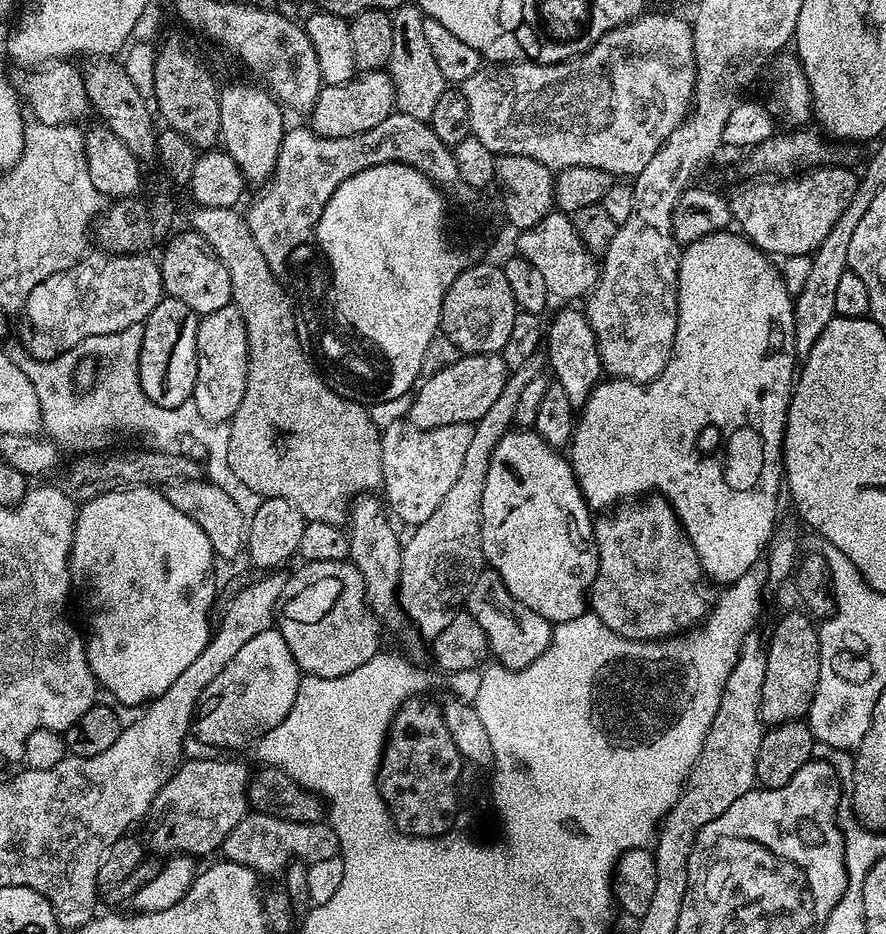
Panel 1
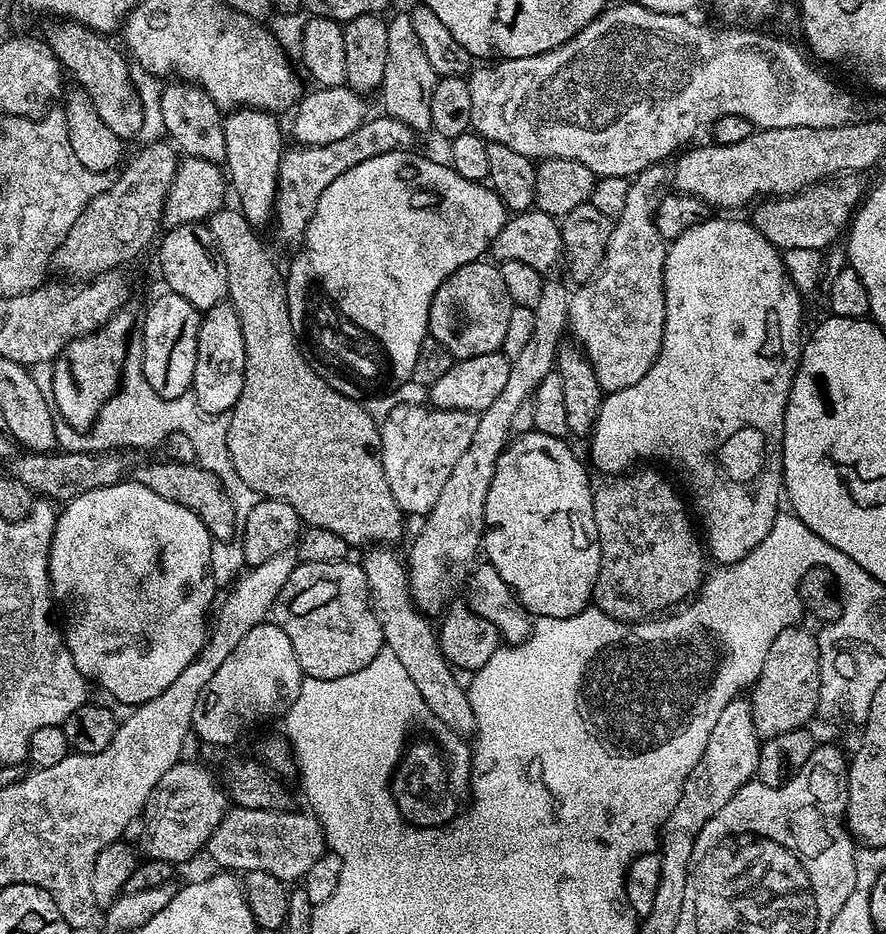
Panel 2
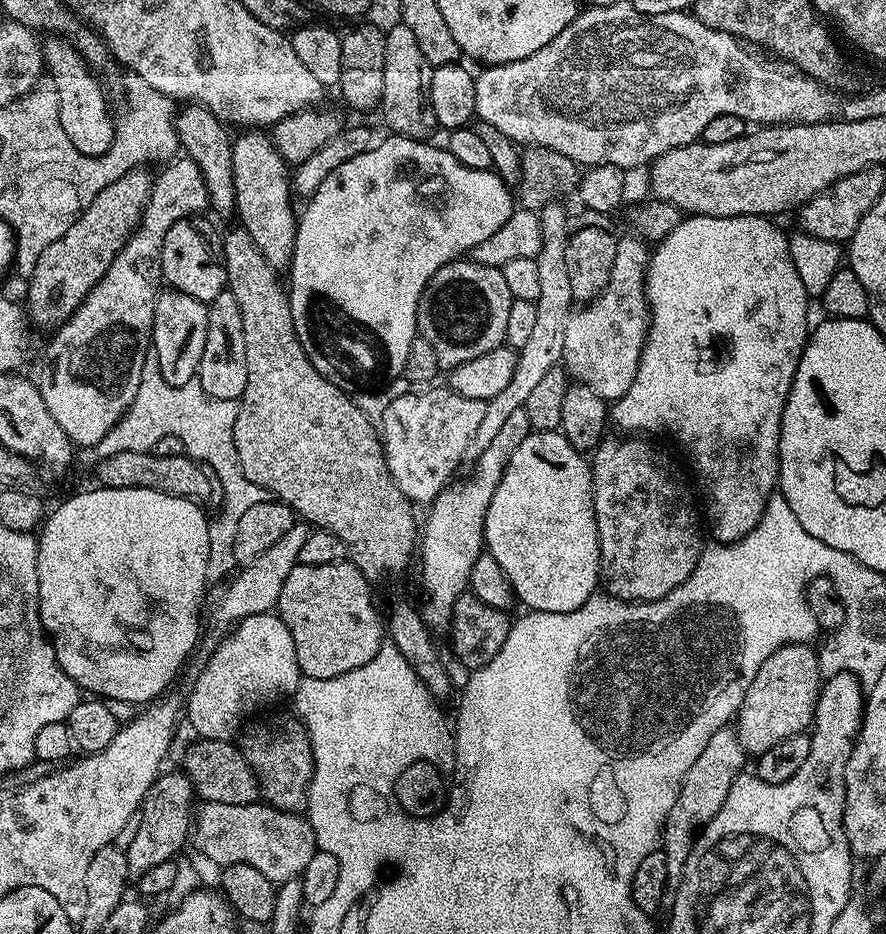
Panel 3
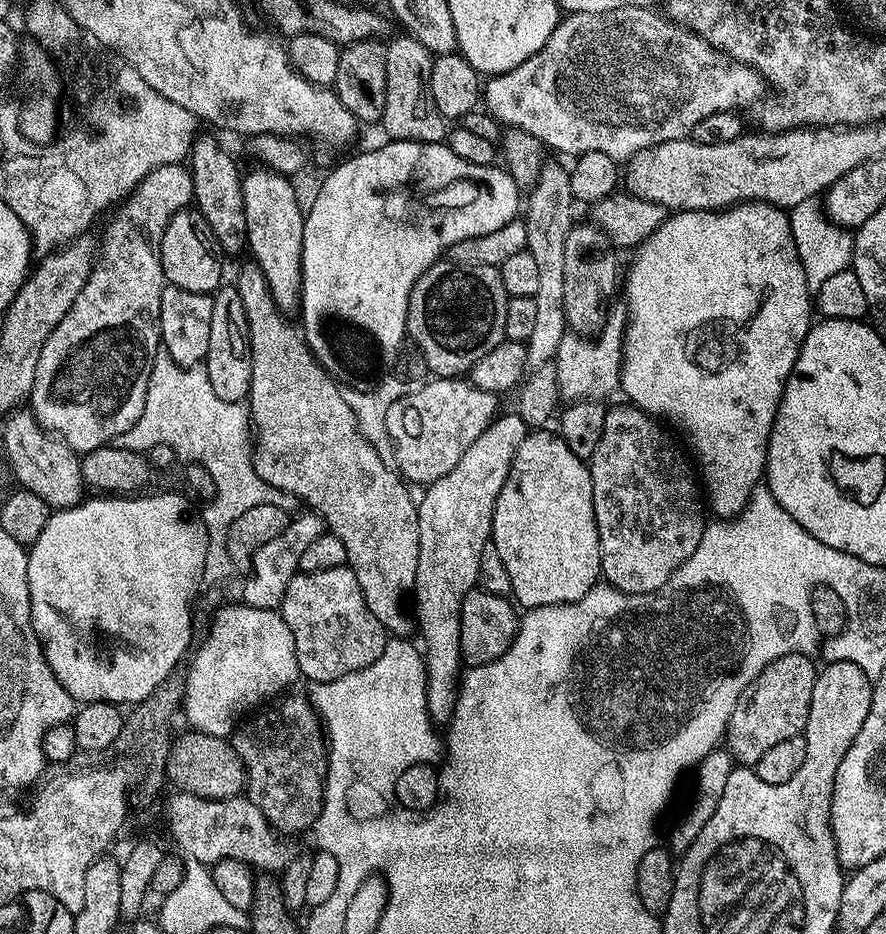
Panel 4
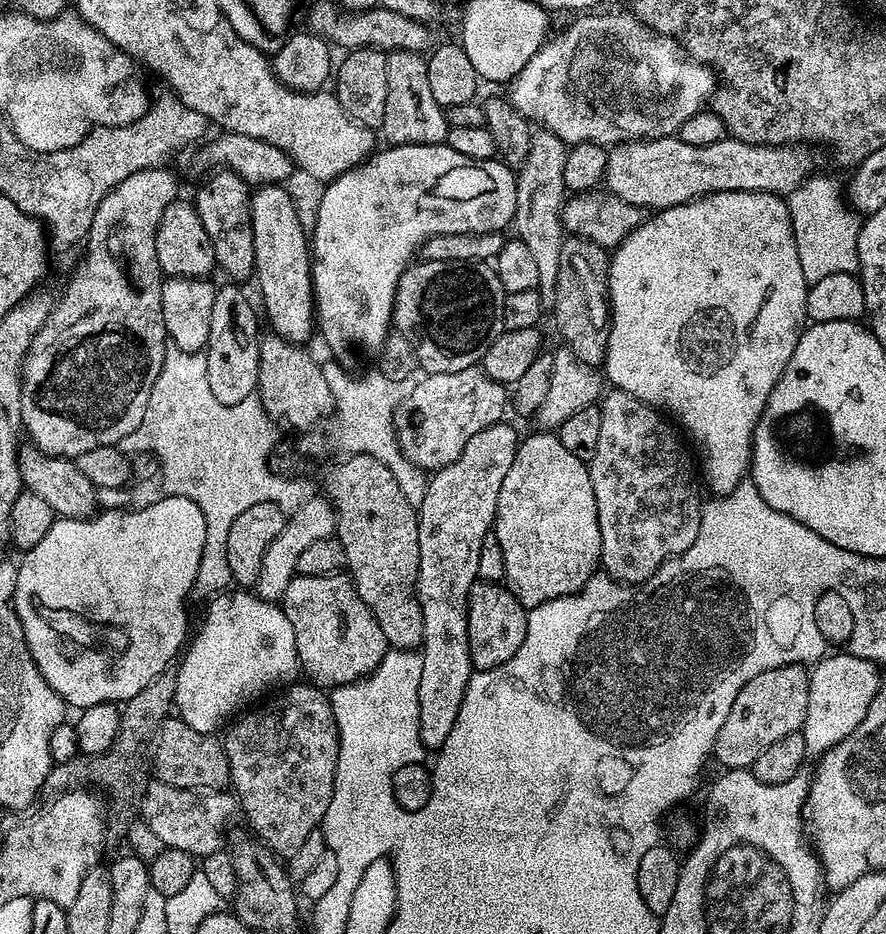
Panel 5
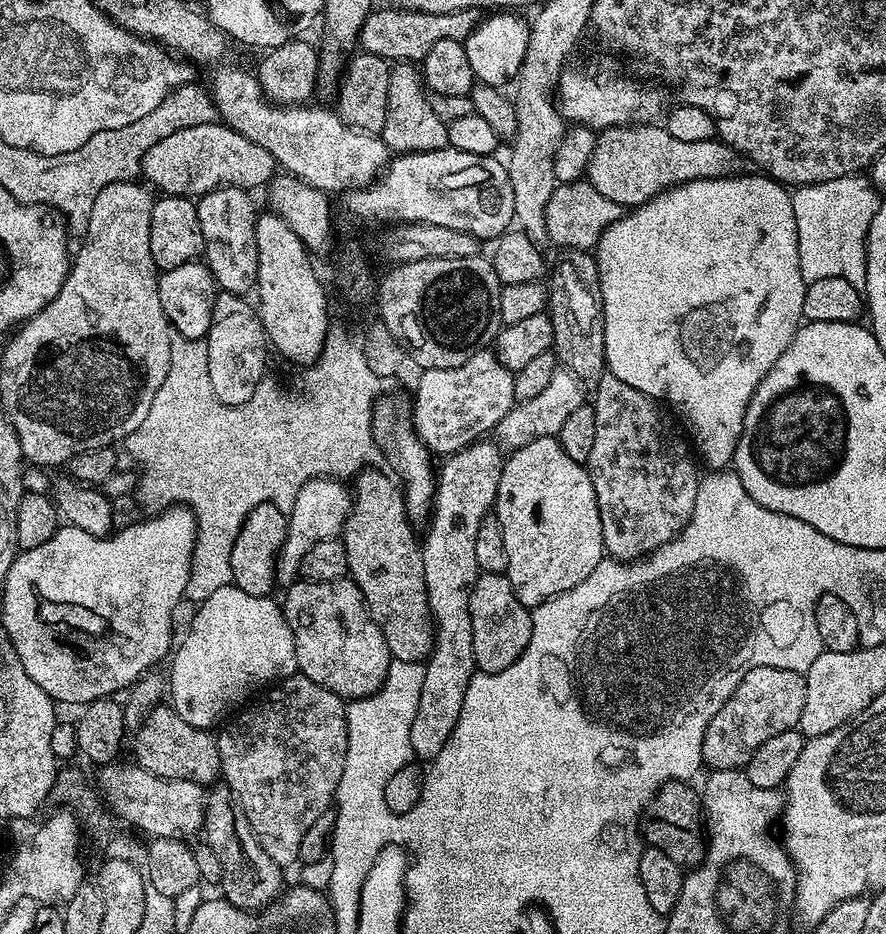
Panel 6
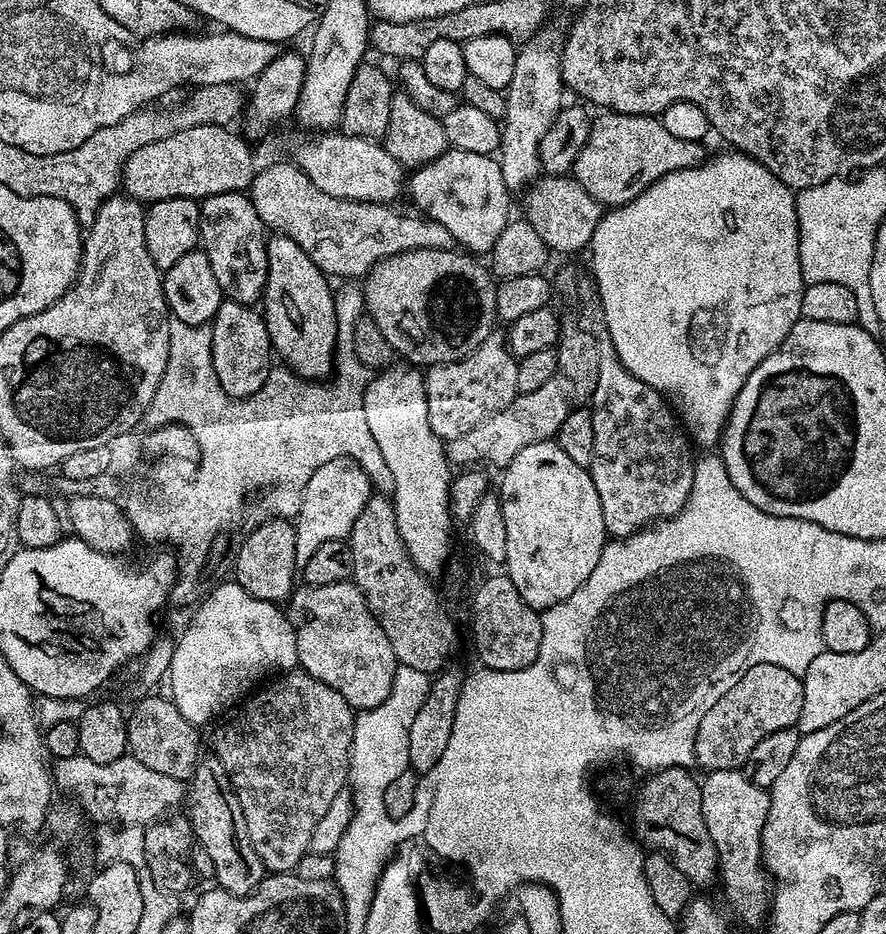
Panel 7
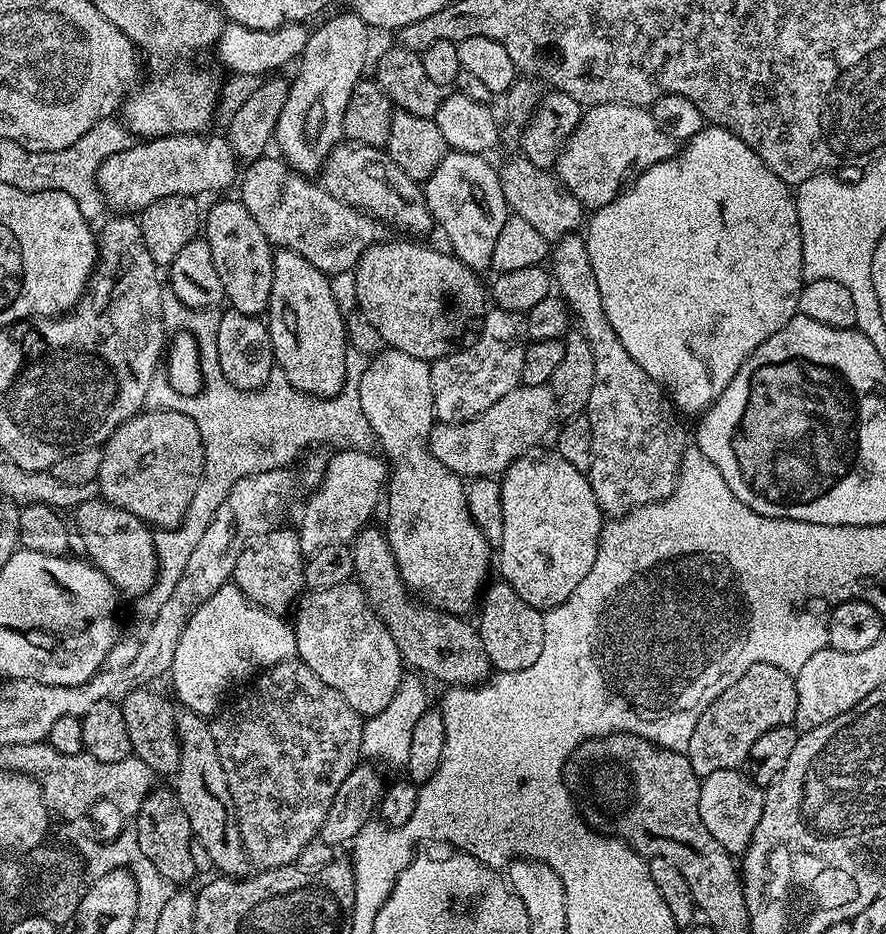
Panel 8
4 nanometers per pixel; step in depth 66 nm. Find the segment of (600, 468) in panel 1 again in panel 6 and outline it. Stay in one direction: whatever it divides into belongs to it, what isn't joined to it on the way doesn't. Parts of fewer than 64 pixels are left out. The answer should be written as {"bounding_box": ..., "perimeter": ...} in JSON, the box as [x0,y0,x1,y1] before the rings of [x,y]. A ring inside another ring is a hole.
{"bounding_box":[594,174,806,470],"perimeter":[[[733,174],[709,180],[692,180],[688,184],[677,184],[674,188],[659,192],[653,200],[625,211],[619,220],[605,230],[594,249],[594,269],[596,268],[597,274],[600,275],[598,295],[604,318],[604,363],[607,371],[614,378],[622,378],[626,386],[642,390],[642,394],[652,397],[657,402],[668,400],[667,407],[677,417],[684,416],[683,427],[686,432],[688,427],[687,435],[699,459],[704,459],[709,464],[707,467],[712,470],[724,470],[732,464],[736,443],[742,432],[746,406],[758,382],[762,382],[770,366],[774,366],[774,362],[782,358],[786,346],[790,346],[804,320],[802,298],[806,285],[798,258],[798,222],[794,222],[792,192],[767,174],[744,175]]]}

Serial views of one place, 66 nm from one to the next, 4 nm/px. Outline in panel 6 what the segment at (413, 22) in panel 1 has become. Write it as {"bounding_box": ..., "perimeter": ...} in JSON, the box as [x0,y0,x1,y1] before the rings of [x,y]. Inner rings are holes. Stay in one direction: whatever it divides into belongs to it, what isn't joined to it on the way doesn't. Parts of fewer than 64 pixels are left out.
{"bounding_box":[380,62,448,155],"perimeter":[[[398,62],[391,67],[386,119],[380,137],[389,151],[397,155],[429,152],[448,145],[448,125],[430,106],[421,73],[413,63]]]}

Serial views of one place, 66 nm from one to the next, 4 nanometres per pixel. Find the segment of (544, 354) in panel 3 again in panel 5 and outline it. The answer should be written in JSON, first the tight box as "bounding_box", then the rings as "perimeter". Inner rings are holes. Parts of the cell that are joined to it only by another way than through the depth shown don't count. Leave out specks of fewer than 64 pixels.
{"bounding_box":[515,130,569,306],"perimeter":[[[536,130],[532,133],[532,145],[524,163],[516,172],[516,218],[515,235],[526,244],[538,265],[537,289],[544,306],[556,298],[558,286],[558,261],[562,259],[562,242],[566,238],[560,211],[564,209],[566,189],[562,182],[562,169],[566,166],[569,145],[553,132]]]}

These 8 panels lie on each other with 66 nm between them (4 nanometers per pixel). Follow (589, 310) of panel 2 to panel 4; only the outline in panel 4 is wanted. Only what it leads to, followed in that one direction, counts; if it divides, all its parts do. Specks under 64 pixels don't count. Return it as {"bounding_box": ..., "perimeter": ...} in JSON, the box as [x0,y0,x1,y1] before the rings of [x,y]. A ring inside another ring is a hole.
{"bounding_box":[554,307,628,402],"perimeter":[[[609,307],[604,317],[604,324],[591,338],[571,330],[564,333],[562,342],[558,342],[554,361],[558,370],[558,390],[561,401],[604,402],[612,391],[620,388],[620,367],[624,365],[624,329],[627,323],[628,313],[623,307]]]}

